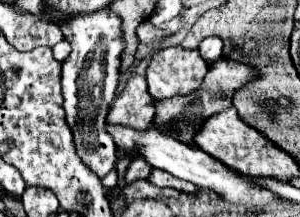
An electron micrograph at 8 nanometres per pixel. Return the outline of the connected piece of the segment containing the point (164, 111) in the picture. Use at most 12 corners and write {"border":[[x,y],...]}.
{"border":[[211,63],[197,91],[155,99],[155,129],[193,143],[207,117],[253,79],[243,63]]}

